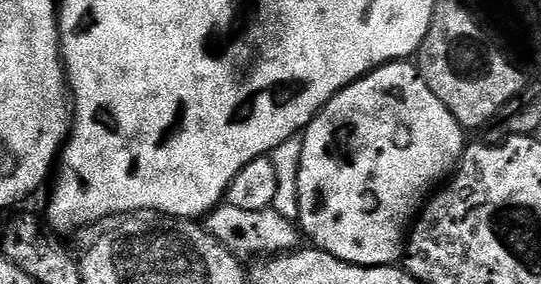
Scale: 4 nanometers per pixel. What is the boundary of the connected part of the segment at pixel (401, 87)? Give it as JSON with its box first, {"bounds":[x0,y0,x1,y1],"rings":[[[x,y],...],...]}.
{"bounds":[297,60,468,265],"rings":[[[405,60],[391,61],[381,65],[374,72],[361,77],[360,80],[352,82],[349,87],[340,90],[310,120],[309,125],[301,134],[302,158],[300,159],[300,179],[298,180],[300,211],[298,212],[297,224],[305,236],[307,233],[314,240],[311,242],[317,248],[323,249],[328,255],[336,255],[336,259],[344,259],[353,265],[392,265],[403,260],[408,230],[411,228],[412,222],[417,218],[423,206],[427,204],[432,190],[441,186],[457,170],[462,160],[462,150],[468,144],[467,134],[458,124],[457,119],[450,114],[448,107],[444,107],[444,103],[440,103],[440,99],[436,99],[436,95],[432,95],[428,83],[424,83],[424,79],[418,74],[417,68],[413,64],[406,64],[410,63]]]}

